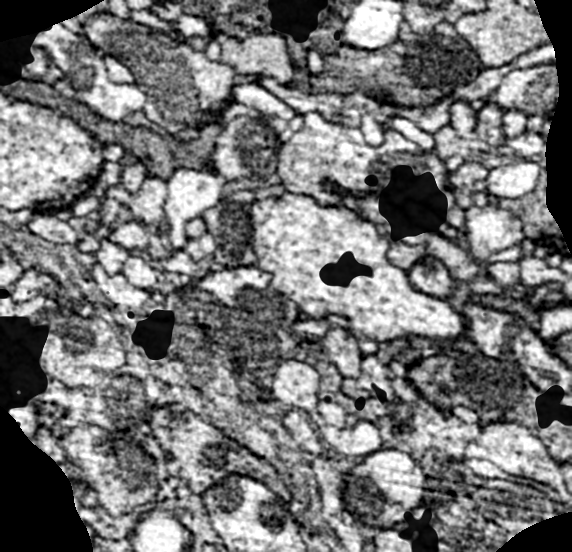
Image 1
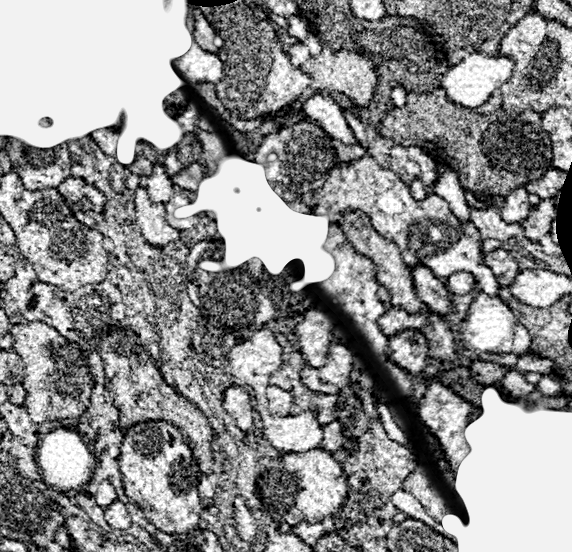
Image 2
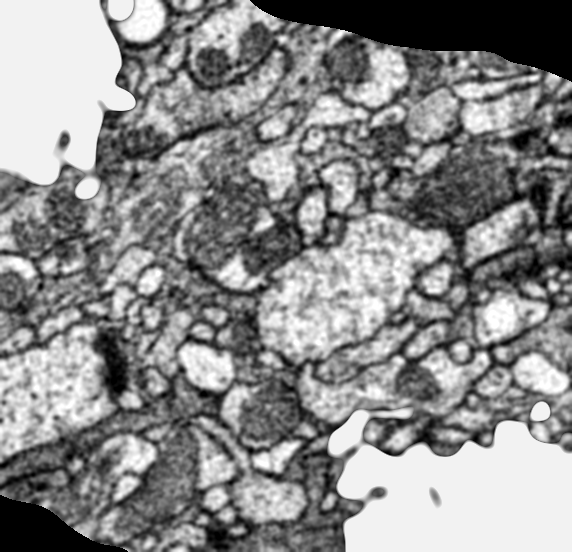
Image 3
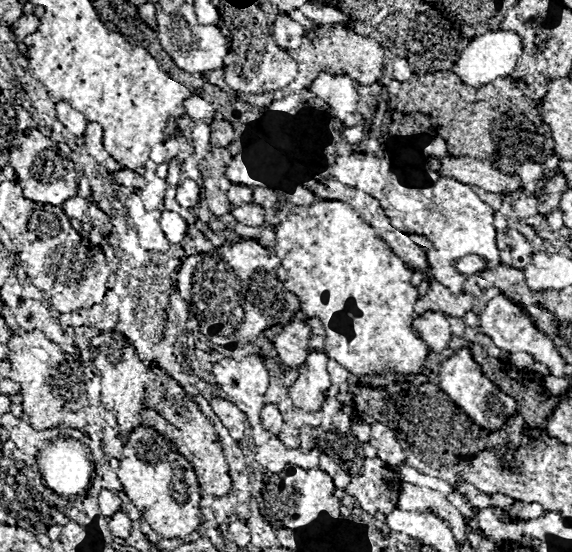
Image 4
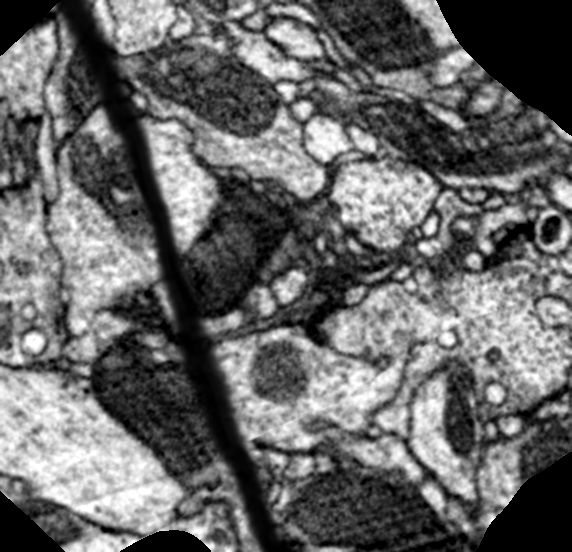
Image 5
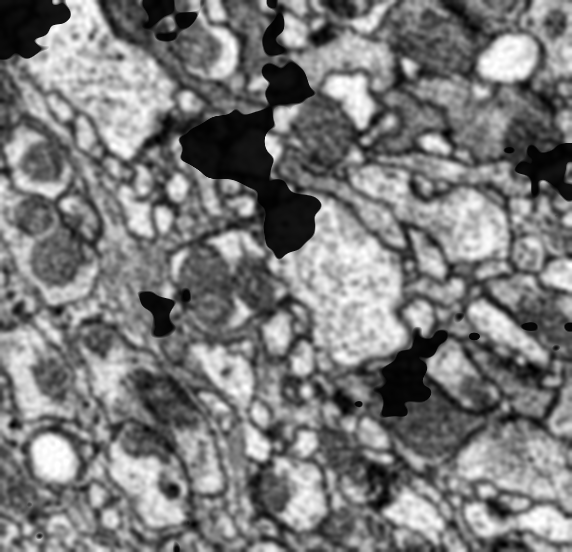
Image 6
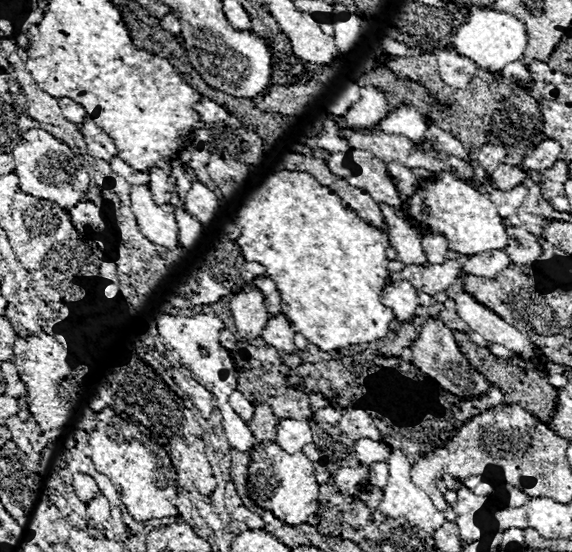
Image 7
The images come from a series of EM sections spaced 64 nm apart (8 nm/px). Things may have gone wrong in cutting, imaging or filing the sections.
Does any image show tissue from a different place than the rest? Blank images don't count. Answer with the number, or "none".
5

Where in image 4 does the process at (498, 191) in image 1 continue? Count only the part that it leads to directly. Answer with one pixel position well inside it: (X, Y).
(548, 272)

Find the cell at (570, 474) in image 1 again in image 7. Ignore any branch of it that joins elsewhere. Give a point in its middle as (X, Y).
(447, 538)

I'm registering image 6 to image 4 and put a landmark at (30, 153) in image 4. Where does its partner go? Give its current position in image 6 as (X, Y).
(20, 147)

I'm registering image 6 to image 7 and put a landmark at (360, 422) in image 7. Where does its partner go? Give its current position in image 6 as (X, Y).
(371, 429)

